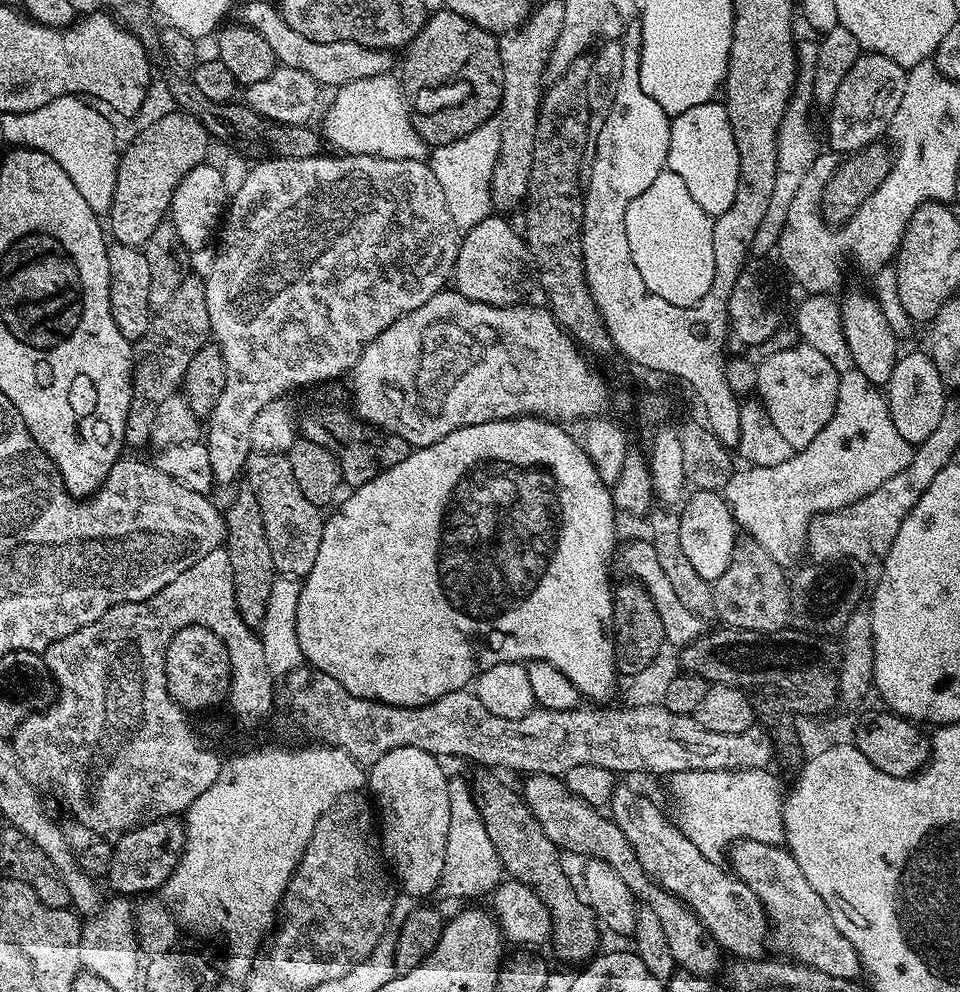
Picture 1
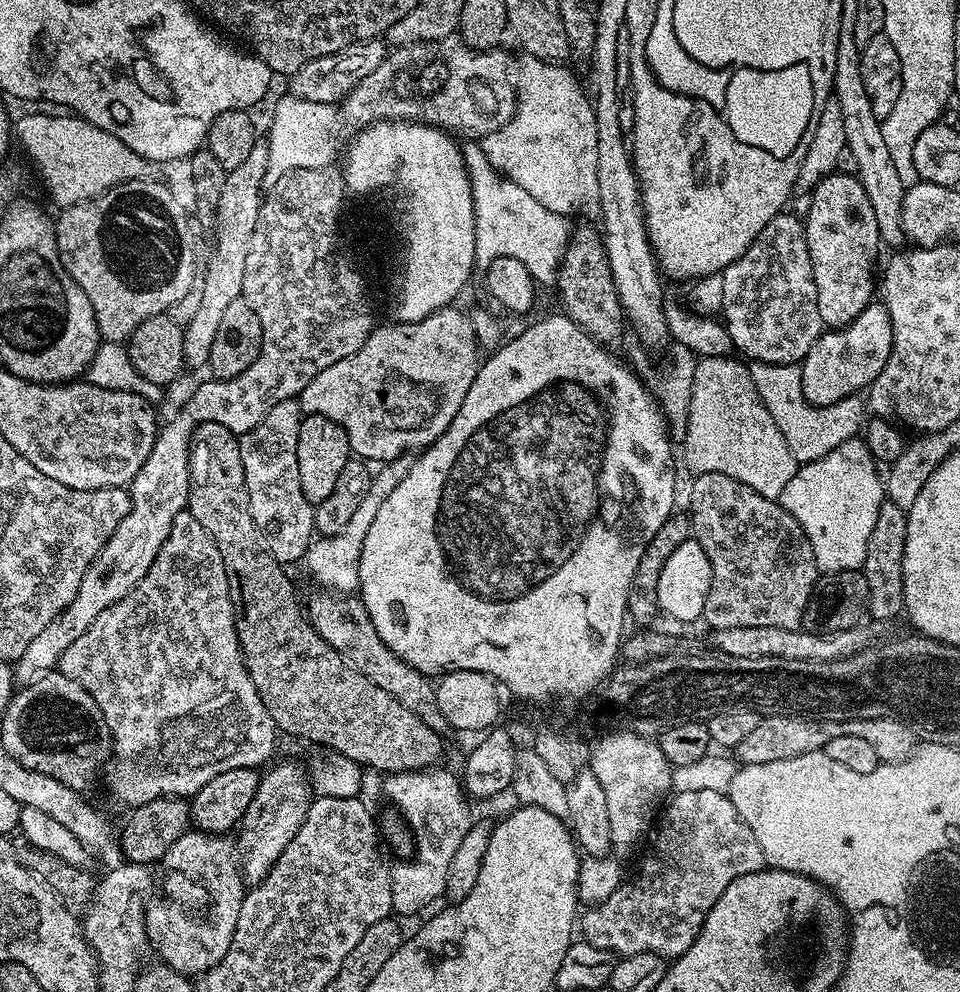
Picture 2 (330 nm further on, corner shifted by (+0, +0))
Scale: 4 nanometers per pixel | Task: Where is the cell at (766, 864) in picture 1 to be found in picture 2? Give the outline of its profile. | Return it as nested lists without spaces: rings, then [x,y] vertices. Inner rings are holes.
[[[718,790],[676,792],[675,795],[667,801],[666,807],[663,809],[662,815],[655,825],[654,835],[651,837],[651,840],[652,849],[645,854],[644,861],[641,862],[640,869],[637,870],[636,876],[629,875],[627,879],[620,883],[618,890],[614,890],[614,894],[610,894],[601,904],[591,905],[591,907],[585,911],[588,913],[586,913],[585,916],[583,913],[578,920],[579,931],[581,933],[584,931],[583,939],[587,941],[587,943],[598,946],[599,948],[604,948],[620,958],[633,956],[634,954],[642,954],[643,952],[656,952],[659,956],[665,958],[681,956],[698,938],[698,934],[706,922],[706,914],[710,914],[714,902],[718,902],[718,898],[722,898],[722,890],[726,890],[726,886],[730,886],[730,882],[734,882],[734,878],[742,878],[742,874],[746,874],[747,872],[758,872],[761,868],[765,867],[766,864],[764,855],[762,854],[762,846],[758,846],[758,838],[754,838],[754,834],[750,830],[748,823],[738,814],[738,810],[734,810],[731,798]]]

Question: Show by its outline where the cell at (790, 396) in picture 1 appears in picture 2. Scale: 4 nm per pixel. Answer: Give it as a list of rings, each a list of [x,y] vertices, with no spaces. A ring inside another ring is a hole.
[[[754,360],[747,367],[754,387],[758,390],[758,397],[774,418],[777,430],[782,432],[786,445],[799,465],[830,454],[834,446],[842,446],[842,442],[853,439],[865,427],[866,404],[859,395],[847,396],[830,406],[819,408],[802,394],[802,374],[797,365]]]

